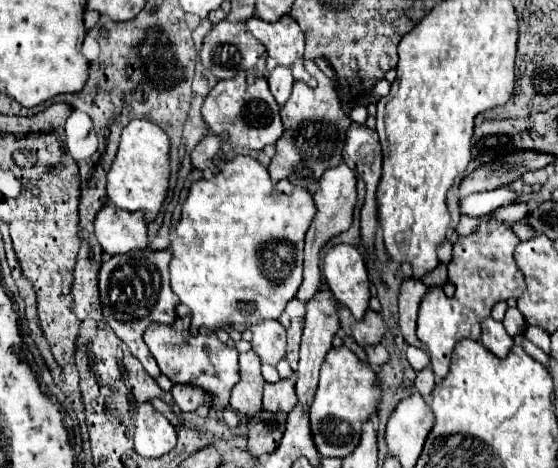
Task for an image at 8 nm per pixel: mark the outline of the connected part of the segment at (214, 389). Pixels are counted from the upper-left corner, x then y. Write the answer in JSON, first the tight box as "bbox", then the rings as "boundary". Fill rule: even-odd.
{"bbox":[144,322,238,410],"boundary":[[[176,322],[172,326],[150,324],[144,332],[144,342],[152,350],[162,374],[166,374],[174,384],[192,384],[200,386],[214,396],[212,408],[222,410],[228,400],[232,388],[238,384],[238,350],[234,346],[224,344],[212,330],[200,328],[196,336],[188,332],[180,332]]]}

